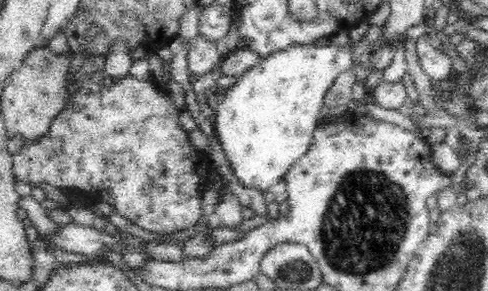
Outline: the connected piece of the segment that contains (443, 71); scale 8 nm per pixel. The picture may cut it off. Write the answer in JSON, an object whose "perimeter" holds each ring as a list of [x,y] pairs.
{"perimeter":[[[430,33],[424,34],[416,40],[418,62],[430,80],[446,80],[454,72],[452,61],[444,51],[432,46],[428,34]]]}

